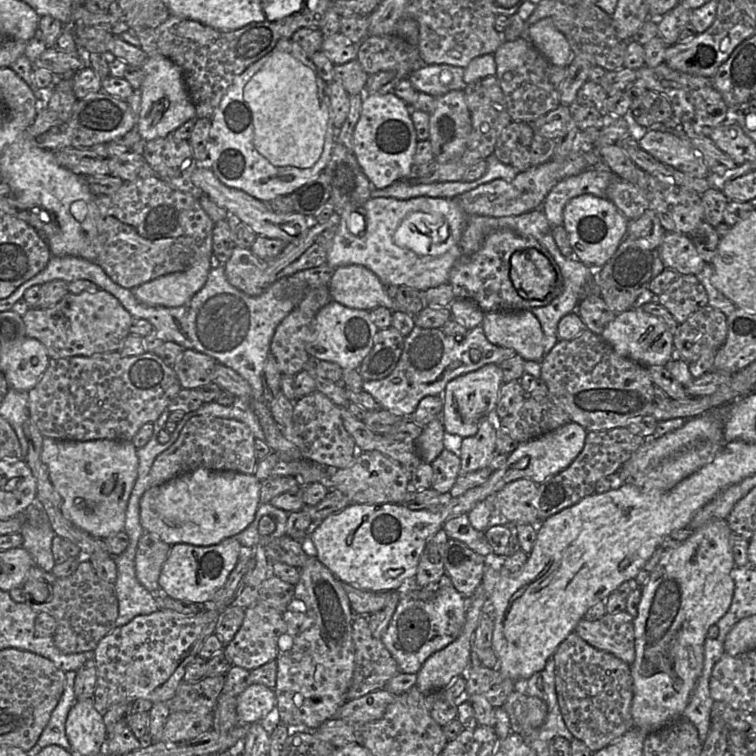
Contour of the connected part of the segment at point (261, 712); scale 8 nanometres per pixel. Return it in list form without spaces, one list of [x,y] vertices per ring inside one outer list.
[[[251,684],[237,696],[240,723],[266,723],[276,715],[277,697],[274,689],[263,684]]]

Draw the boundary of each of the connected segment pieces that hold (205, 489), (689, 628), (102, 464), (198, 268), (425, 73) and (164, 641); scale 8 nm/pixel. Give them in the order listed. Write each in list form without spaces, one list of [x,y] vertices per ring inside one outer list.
[[[197,468],[163,484],[150,486],[140,499],[140,523],[145,532],[155,534],[171,546],[177,543],[195,546],[217,545],[245,530],[254,520],[260,505],[260,487],[261,482],[254,475]]]
[[[712,519],[696,528],[680,546],[666,549],[641,587],[638,613],[633,619],[635,660],[630,665],[633,680],[631,715],[634,728],[656,732],[683,716],[704,661],[707,631],[727,612],[731,605],[734,581],[731,570],[736,566],[730,545],[732,531],[727,519]]]
[[[43,437],[41,461],[61,498],[63,516],[100,539],[124,531],[127,503],[138,472],[137,449],[132,441],[126,440],[75,441]]]
[[[205,257],[185,271],[160,276],[131,290],[146,305],[178,307],[205,285],[210,270],[210,257]]]
[[[445,64],[424,65],[411,73],[408,80],[418,92],[438,97],[453,90],[463,90],[464,71],[465,68]]]
[[[160,609],[148,615],[135,616],[127,624],[114,628],[104,636],[93,651],[97,683],[93,700],[96,710],[104,714],[119,703],[131,703],[142,698],[157,702],[170,702],[183,680],[186,666],[198,655],[204,640],[214,634],[219,616],[224,609],[203,610],[194,615],[183,615],[169,609]]]

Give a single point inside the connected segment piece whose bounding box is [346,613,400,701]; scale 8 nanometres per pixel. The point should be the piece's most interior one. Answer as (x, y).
(374, 666)

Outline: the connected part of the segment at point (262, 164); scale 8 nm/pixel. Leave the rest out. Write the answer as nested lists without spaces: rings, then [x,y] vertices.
[[[280,39],[272,51],[286,52],[310,68],[316,74],[316,82],[320,90],[320,96],[328,107],[328,123],[322,154],[318,161],[310,168],[297,168],[294,166],[274,166],[254,146],[254,126],[252,112],[243,97],[245,85],[252,76],[265,64],[268,55],[263,56],[240,75],[236,76],[229,86],[221,102],[211,119],[211,128],[207,142],[208,159],[211,169],[216,177],[226,186],[236,188],[263,201],[269,202],[278,196],[290,195],[297,189],[312,182],[325,171],[332,155],[332,149],[336,143],[334,113],[330,97],[327,94],[327,83],[317,74],[313,62],[307,58],[302,48],[291,39]]]

